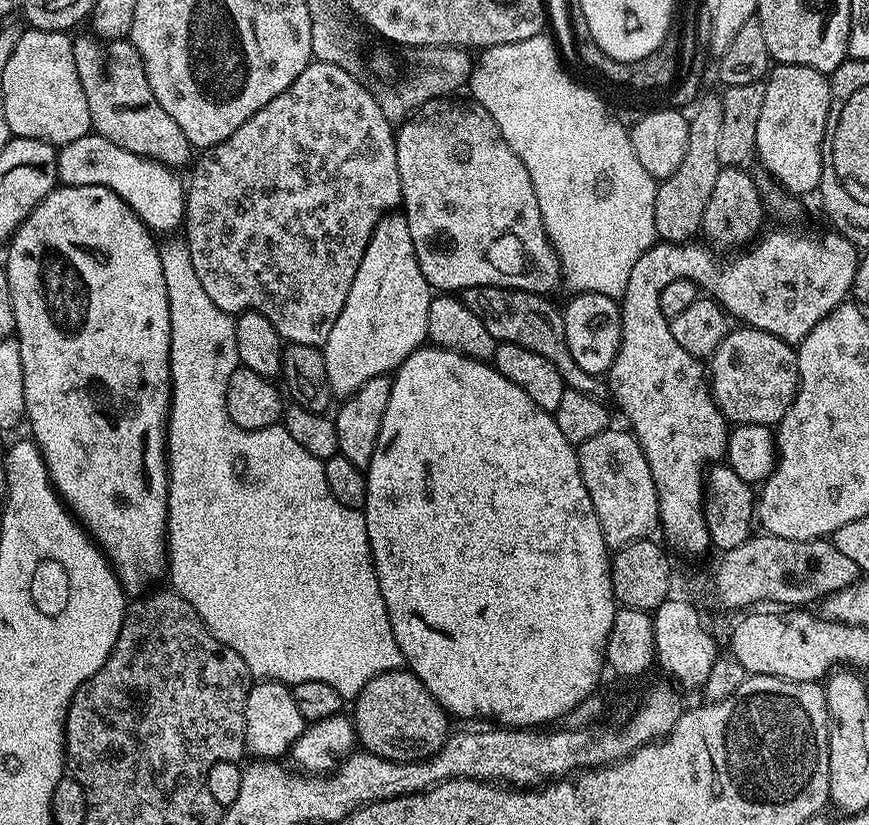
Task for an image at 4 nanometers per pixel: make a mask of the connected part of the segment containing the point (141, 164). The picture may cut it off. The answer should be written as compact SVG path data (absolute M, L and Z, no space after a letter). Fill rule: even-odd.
M95 134L74 138L74 142L69 144L61 144L56 153L56 179L61 185L86 186L93 184L114 190L114 194L118 194L118 198L122 198L122 202L126 202L130 206L130 210L134 210L134 214L138 214L140 221L156 234L172 232L175 228L177 231L183 225L186 184L183 179L180 181L176 176L179 175L173 169L167 168L166 165L134 154L122 146L114 146L114 142Z

